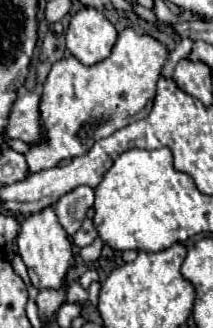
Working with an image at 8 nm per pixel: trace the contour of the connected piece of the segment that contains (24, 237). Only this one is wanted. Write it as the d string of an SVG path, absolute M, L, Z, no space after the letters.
M46 207L38 213L32 213L32 217L24 219L20 223L20 233L18 233L18 239L16 239L16 247L18 247L18 255L22 257L22 261L28 269L30 283L38 291L60 289L64 285L64 279L66 279L68 269L72 265L72 243L70 243L66 231L62 229L62 225L58 223L52 207Z

